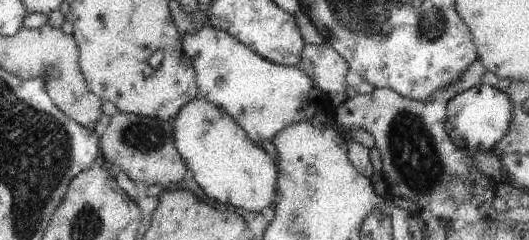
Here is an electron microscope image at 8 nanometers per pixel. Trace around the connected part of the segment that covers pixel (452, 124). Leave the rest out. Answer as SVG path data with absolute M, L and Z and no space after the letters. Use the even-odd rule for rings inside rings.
M477 85L471 89L456 94L446 106L445 130L447 136L454 142L457 148L461 148L467 154L476 151L489 151L497 144L511 122L513 104L507 100L507 95L496 86Z

